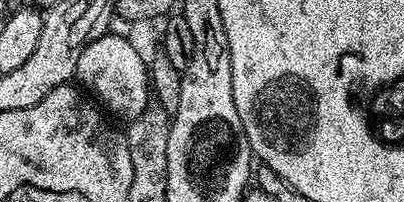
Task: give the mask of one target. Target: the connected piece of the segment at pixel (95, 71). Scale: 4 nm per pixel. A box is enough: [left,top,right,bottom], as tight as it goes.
[75,34,151,122]

